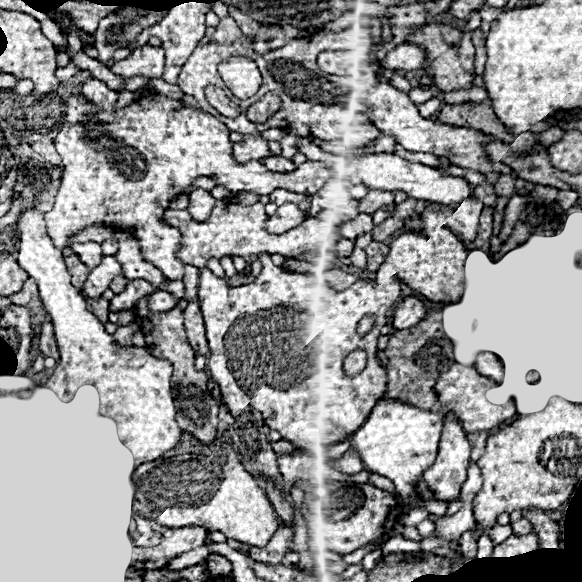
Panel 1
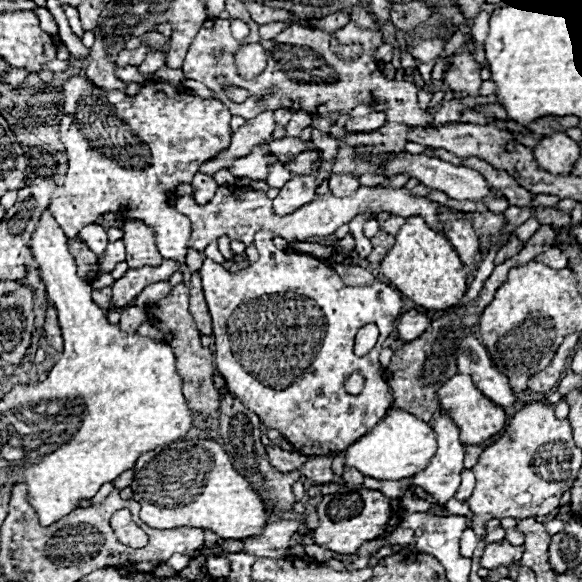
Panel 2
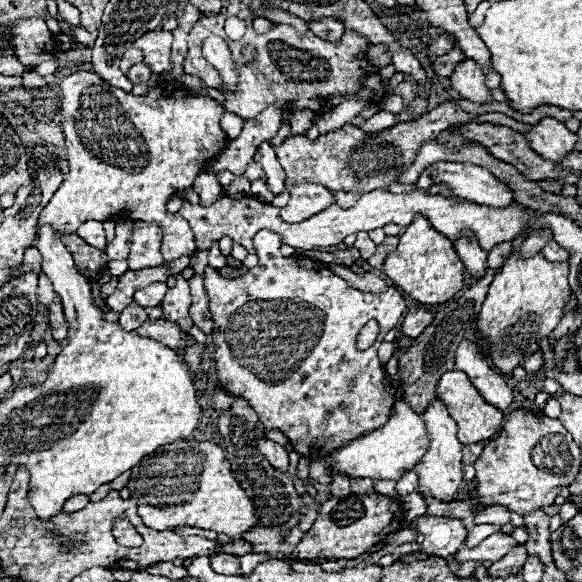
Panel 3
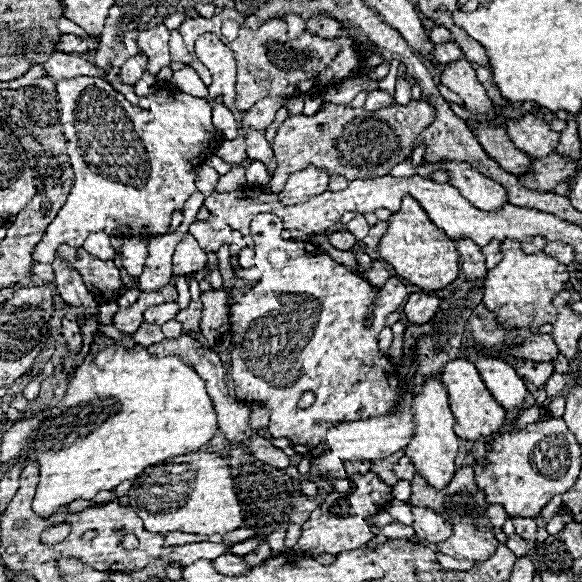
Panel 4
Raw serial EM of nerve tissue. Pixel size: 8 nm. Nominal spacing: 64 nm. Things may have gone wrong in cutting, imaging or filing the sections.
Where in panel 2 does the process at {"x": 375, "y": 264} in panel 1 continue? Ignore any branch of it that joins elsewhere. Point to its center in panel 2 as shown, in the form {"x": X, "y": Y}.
{"x": 383, "y": 242}

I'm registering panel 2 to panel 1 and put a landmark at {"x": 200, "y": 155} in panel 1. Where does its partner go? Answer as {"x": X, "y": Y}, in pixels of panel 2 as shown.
{"x": 202, "y": 141}

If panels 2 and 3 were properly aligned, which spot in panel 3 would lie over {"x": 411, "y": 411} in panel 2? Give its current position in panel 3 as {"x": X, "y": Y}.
{"x": 408, "y": 408}

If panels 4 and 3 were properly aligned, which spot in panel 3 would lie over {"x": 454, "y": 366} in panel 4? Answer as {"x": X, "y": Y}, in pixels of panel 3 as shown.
{"x": 451, "y": 376}

